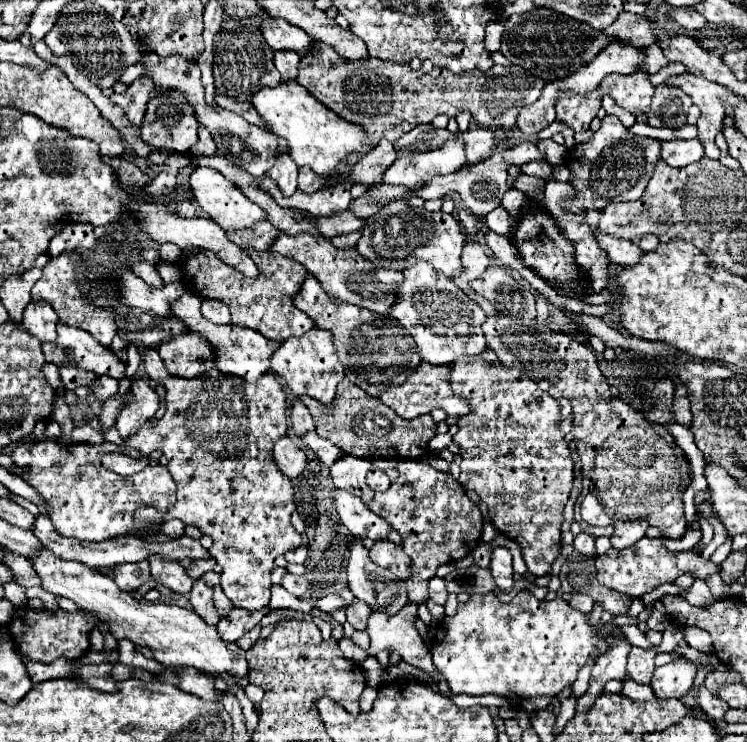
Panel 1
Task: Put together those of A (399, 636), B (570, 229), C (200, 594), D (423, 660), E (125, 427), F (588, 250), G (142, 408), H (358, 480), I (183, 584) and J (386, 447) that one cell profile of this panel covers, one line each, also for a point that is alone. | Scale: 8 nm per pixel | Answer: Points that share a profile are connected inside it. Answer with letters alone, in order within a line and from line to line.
A D
B F
C
E G
H
I
J

